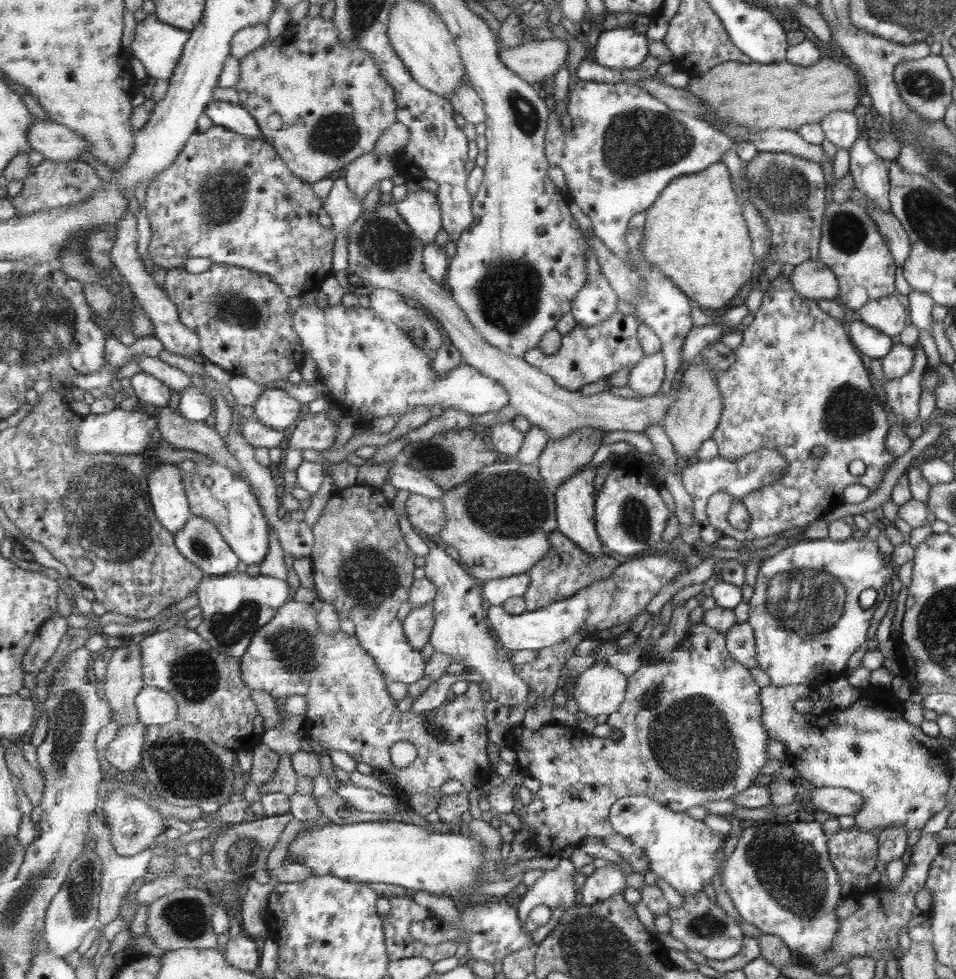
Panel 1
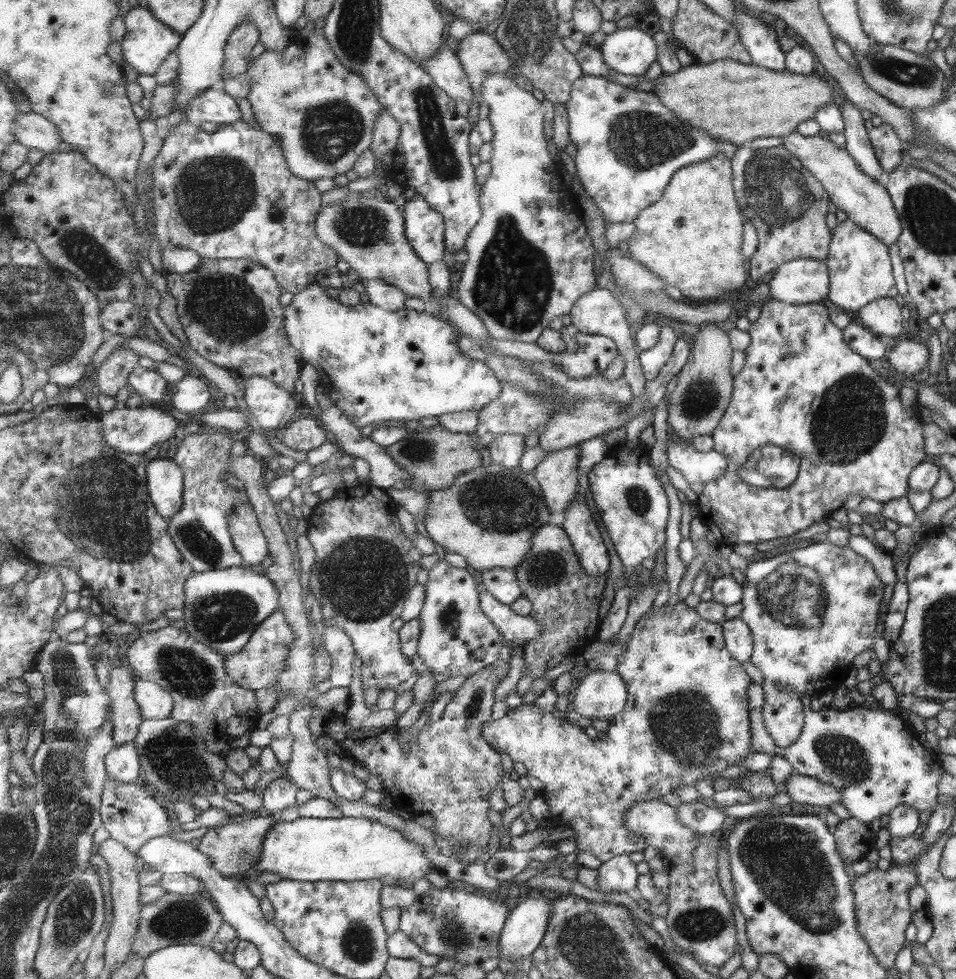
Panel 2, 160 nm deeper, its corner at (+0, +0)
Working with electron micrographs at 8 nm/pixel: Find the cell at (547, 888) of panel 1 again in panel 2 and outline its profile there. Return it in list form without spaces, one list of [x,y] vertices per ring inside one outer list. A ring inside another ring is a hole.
[[[534,893],[521,901],[509,915],[500,936],[500,958],[532,958],[545,938],[552,904],[547,895]]]

